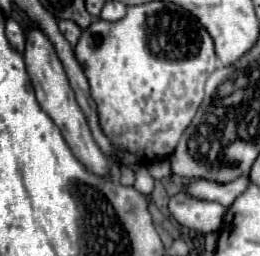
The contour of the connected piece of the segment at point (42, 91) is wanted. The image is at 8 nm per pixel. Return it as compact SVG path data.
M31 27L27 29L25 33L25 53L23 53L23 59L25 59L25 65L27 65L27 73L29 73L29 79L33 83L33 89L35 89L35 95L37 95L37 101L41 105L41 109L53 119L53 123L63 129L63 137L69 145L69 149L75 153L75 157L91 171L91 173L97 173L97 175L105 175L109 171L109 159L99 151L99 147L95 145L91 133L89 133L89 127L85 123L85 117L75 101L75 95L73 95L73 89L69 85L69 79L67 79L67 73L53 49L53 43L47 39L47 35L37 29L37 27Z

